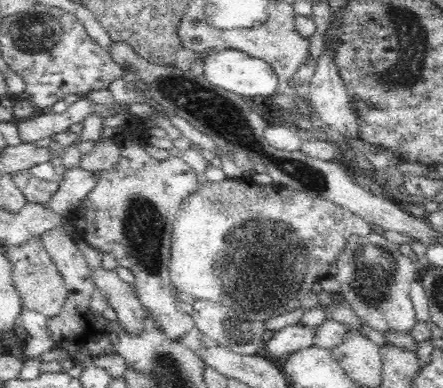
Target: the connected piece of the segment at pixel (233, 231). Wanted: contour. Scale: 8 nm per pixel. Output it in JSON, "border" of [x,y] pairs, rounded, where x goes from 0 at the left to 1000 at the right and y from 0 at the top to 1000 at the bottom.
{"border":[[[553,456],[530,461],[512,459],[512,464],[503,464],[501,469],[481,469],[460,461],[440,497],[413,513],[395,552],[384,668],[384,719],[388,740],[400,750],[404,747],[433,760],[440,773],[481,773],[483,778],[494,778],[512,791],[521,791],[521,796],[530,802],[553,807],[564,825],[596,830],[614,817],[639,812],[652,799],[675,794],[679,773],[702,753],[707,729],[745,711],[745,683],[752,678],[752,670],[763,668],[772,637],[783,626],[783,613],[792,611],[792,606],[824,611],[842,595],[837,577],[828,575],[817,559],[783,544],[783,539],[758,523],[716,508],[702,508],[698,497],[686,492],[652,487],[621,472],[591,477],[564,466]]]}

